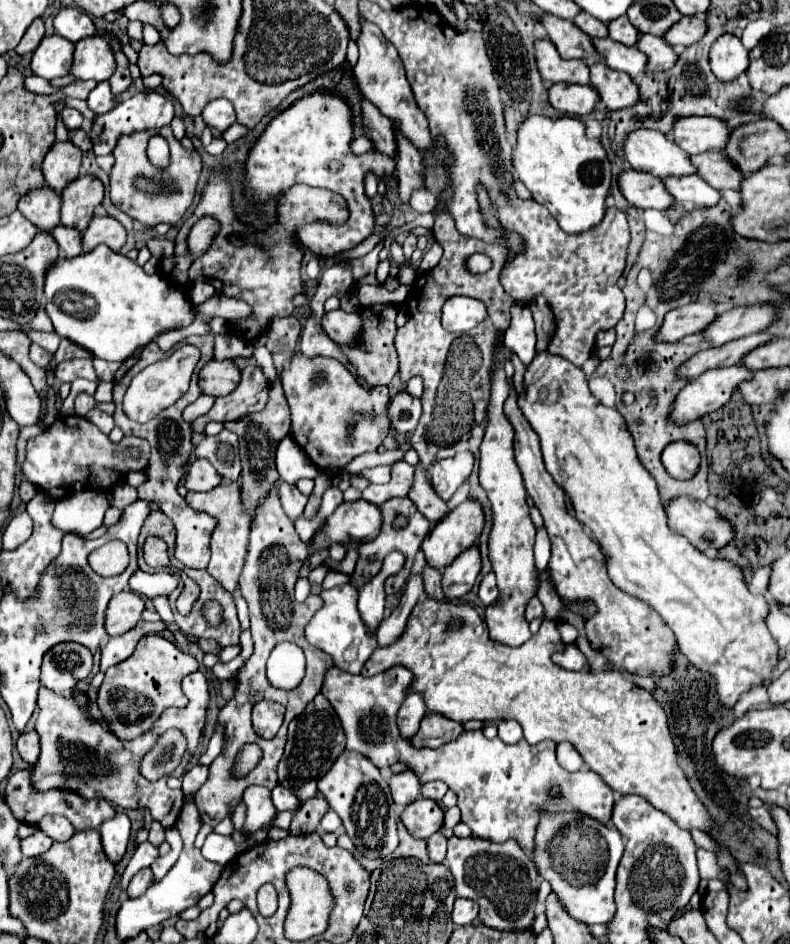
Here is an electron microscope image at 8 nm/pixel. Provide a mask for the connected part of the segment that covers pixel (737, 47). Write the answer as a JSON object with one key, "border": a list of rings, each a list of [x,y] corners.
{"border":[[[725,34],[711,48],[711,70],[721,82],[733,82],[749,68],[749,50],[737,36]]]}

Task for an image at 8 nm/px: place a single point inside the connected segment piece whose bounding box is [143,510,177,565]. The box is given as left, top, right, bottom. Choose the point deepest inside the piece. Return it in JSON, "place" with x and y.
{"place":[163,527]}

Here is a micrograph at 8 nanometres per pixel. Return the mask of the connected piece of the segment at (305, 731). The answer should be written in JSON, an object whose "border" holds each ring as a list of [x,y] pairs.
{"border":[[[319,694],[289,724],[283,760],[279,762],[279,768],[277,768],[279,784],[289,788],[299,802],[313,798],[315,794],[319,794],[317,782],[329,772],[329,768],[335,764],[335,758],[339,758],[343,750],[345,750],[345,736],[343,736],[339,718],[335,710],[331,708],[331,702],[323,694]]]}

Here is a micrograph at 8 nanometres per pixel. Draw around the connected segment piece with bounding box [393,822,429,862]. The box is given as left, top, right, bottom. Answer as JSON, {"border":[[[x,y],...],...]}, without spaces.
{"border":[[[399,822],[399,840],[401,840],[401,842],[399,842],[397,850],[393,852],[393,856],[399,856],[399,858],[413,856],[413,858],[419,858],[421,862],[429,862],[429,856],[427,856],[427,844],[425,844],[425,840],[413,838],[401,822]]]}

